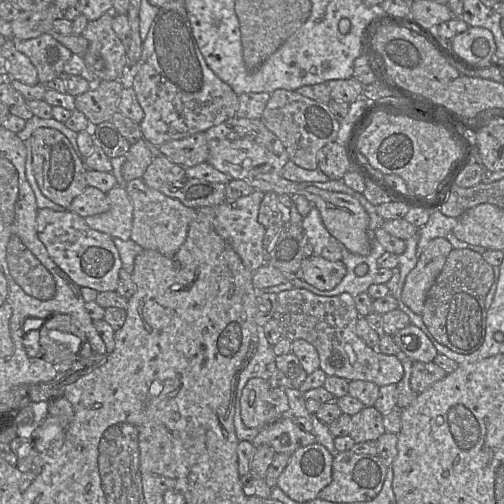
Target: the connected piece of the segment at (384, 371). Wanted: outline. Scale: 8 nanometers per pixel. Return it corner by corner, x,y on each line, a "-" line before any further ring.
293,288
277,294
272,317
279,325
282,337
290,341
303,339
318,352
320,369
327,376
348,381
370,381
378,387
397,384
403,377
403,366
393,355
386,355
369,347
356,332
359,318
354,297
349,293
321,296
303,288

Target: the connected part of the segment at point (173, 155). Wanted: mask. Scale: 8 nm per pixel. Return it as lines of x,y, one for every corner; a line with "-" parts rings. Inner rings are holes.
205,132
166,142
158,146
158,151
170,161
184,168
190,168
206,162
208,146

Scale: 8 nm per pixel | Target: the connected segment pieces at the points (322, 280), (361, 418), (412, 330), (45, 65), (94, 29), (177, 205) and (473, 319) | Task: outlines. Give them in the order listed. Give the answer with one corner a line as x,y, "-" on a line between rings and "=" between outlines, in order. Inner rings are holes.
310,256
303,259
303,263
296,273
305,282
319,290
332,290
346,274
346,267
340,261
329,261
320,256
=
374,406
351,416
349,436
355,443
376,441
385,432
383,415
=
412,323
392,337
399,349
413,362
432,362
438,353
426,334
=
49,33
29,40
16,41
16,49
31,60
41,84
62,76
64,65
73,54
=
112,12
105,13
100,18
89,21
81,36
88,41
88,49
82,56
88,70
97,82
123,80
128,82
127,76
127,51
121,40
112,29
=
142,179
126,183
125,189
133,205
131,240
144,250
154,250
172,257
185,242
189,225
196,217
197,210
150,188
=
467,248
452,249
428,290
421,313
424,324
440,344
460,354
470,354
481,347
486,331
485,299
493,278
493,266
480,253

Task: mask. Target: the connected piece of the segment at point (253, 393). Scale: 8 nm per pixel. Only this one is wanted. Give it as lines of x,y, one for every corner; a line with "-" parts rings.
251,378
240,397
240,414
247,428
262,428
289,413
289,401
284,390
273,387
263,378

